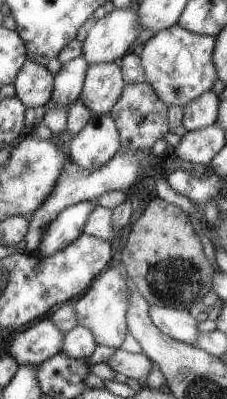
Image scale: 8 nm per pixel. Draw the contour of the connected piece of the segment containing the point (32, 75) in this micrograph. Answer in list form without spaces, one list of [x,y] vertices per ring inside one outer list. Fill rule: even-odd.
[[[27,60],[16,75],[16,96],[26,108],[46,106],[52,98],[55,77],[46,66]]]

